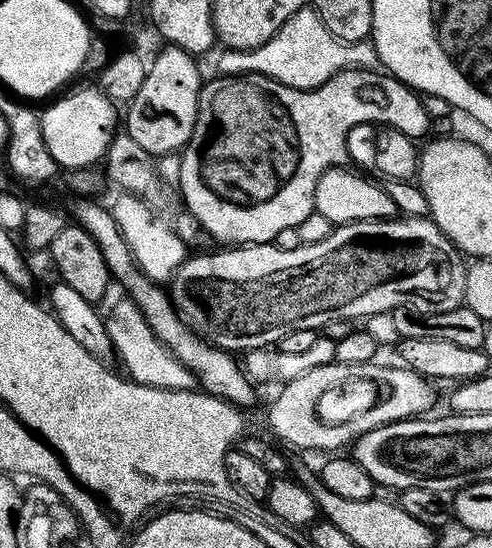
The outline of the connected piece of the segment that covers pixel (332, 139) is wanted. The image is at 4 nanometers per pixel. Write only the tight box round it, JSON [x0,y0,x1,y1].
[177,69,432,244]

